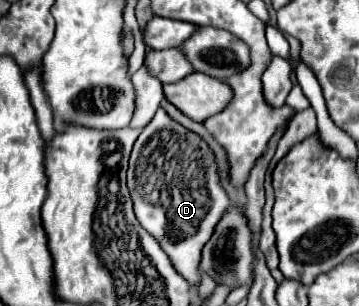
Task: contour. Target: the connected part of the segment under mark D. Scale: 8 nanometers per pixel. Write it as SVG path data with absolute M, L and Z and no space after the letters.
M159 109L133 145L127 187L139 223L163 243L163 251L167 251L173 267L189 283L199 283L197 267L203 243L211 239L217 223L229 207L229 197L217 177L213 151L199 135L187 131Z

